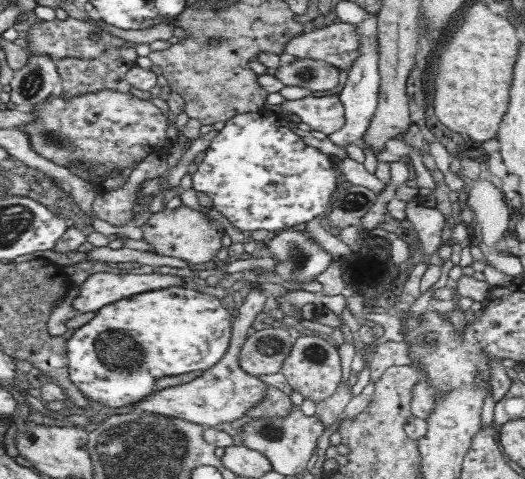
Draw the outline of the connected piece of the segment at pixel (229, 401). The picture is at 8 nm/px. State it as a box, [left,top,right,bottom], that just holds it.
[134,287,267,427]

